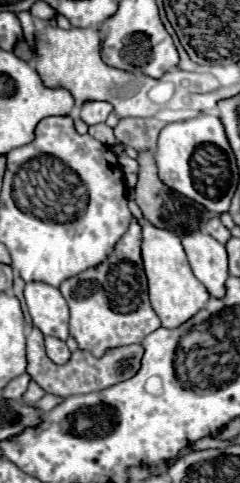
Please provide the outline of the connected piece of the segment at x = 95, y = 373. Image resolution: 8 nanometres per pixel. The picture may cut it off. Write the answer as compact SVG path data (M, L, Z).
M30 327L28 337L26 337L26 351L28 351L28 369L26 371L32 375L32 379L46 393L56 393L56 395L62 395L62 397L102 391L110 385L126 381L138 371L138 365L140 365L140 359L142 359L142 347L140 345L128 345L128 347L122 347L122 349L112 349L110 353L106 353L106 357L100 357L100 359L90 357L90 353L78 349L76 353L72 353L70 363L54 365L44 353L44 335L38 327Z

